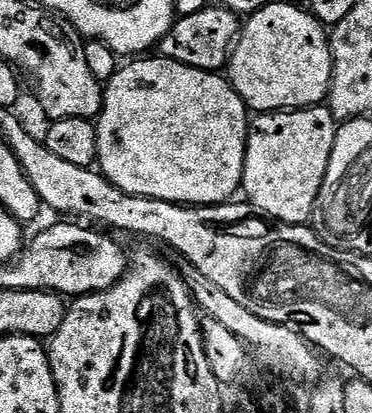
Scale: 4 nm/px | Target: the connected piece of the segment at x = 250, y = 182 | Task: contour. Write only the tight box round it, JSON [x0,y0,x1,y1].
[241,106,336,225]

